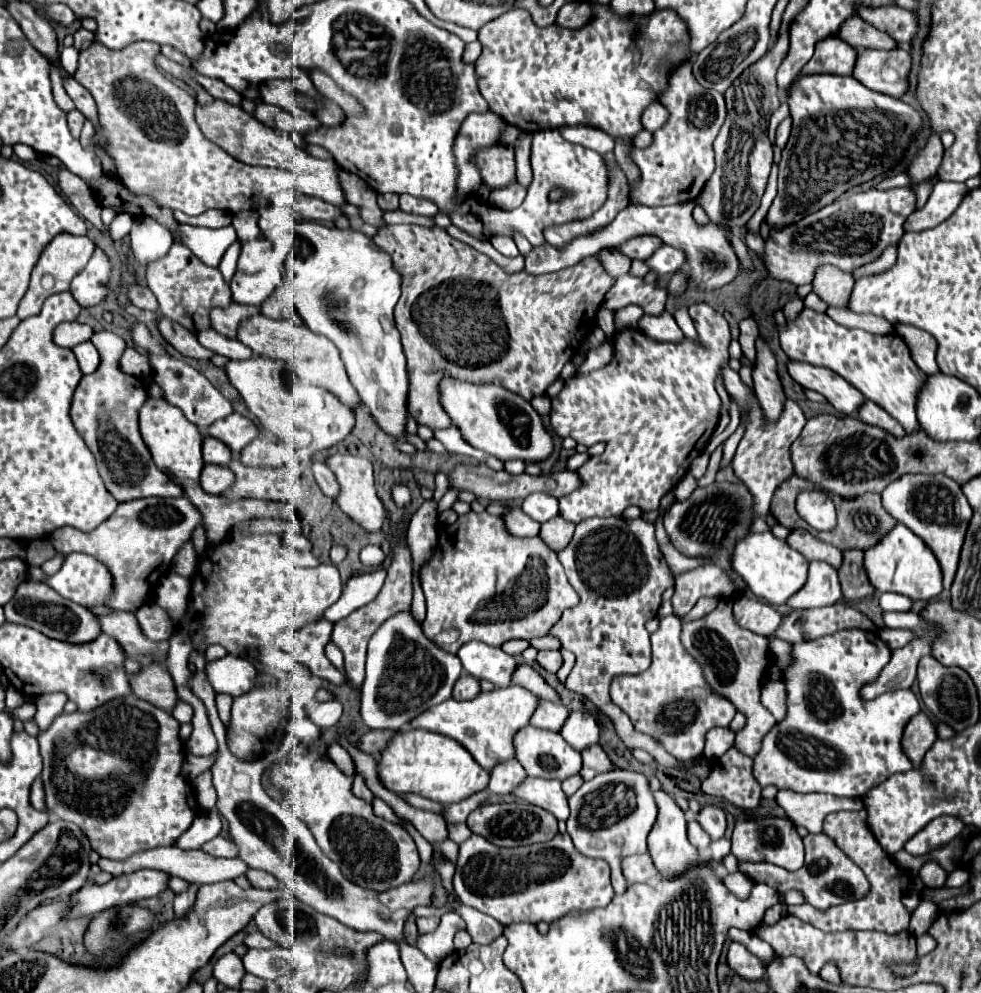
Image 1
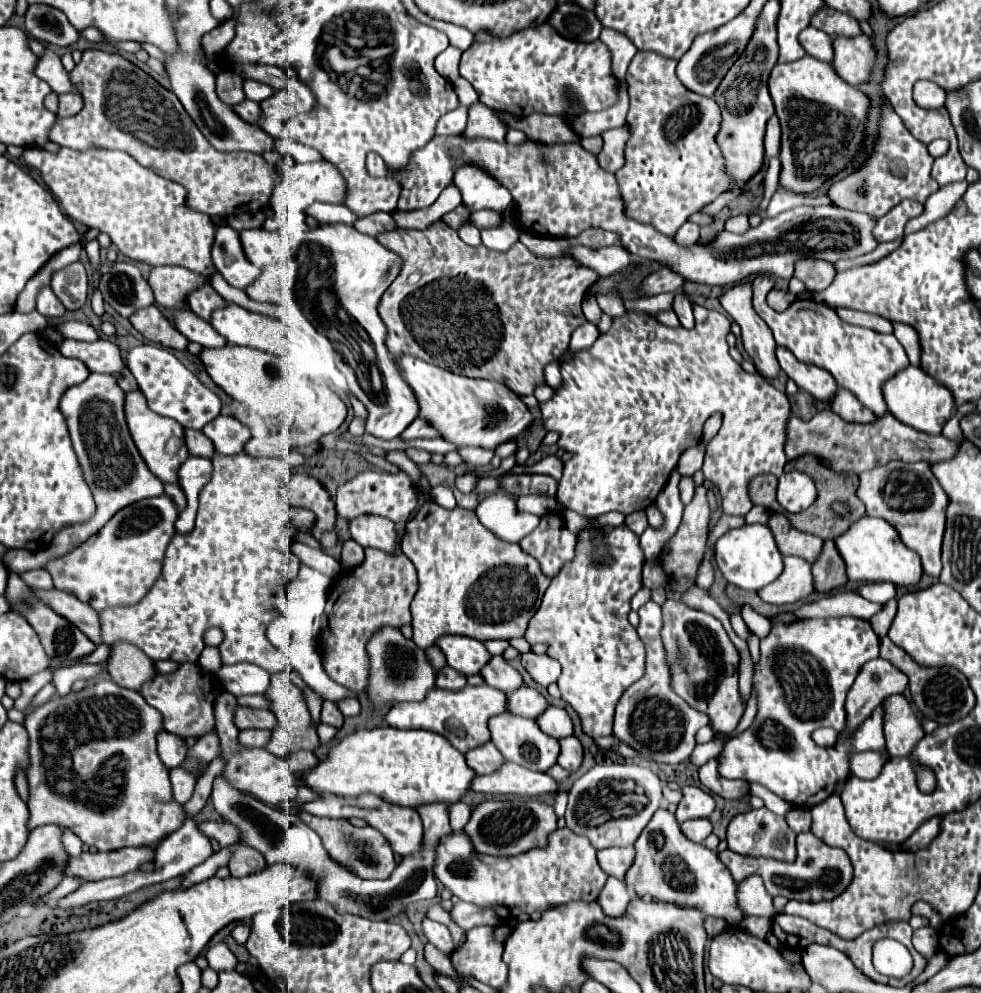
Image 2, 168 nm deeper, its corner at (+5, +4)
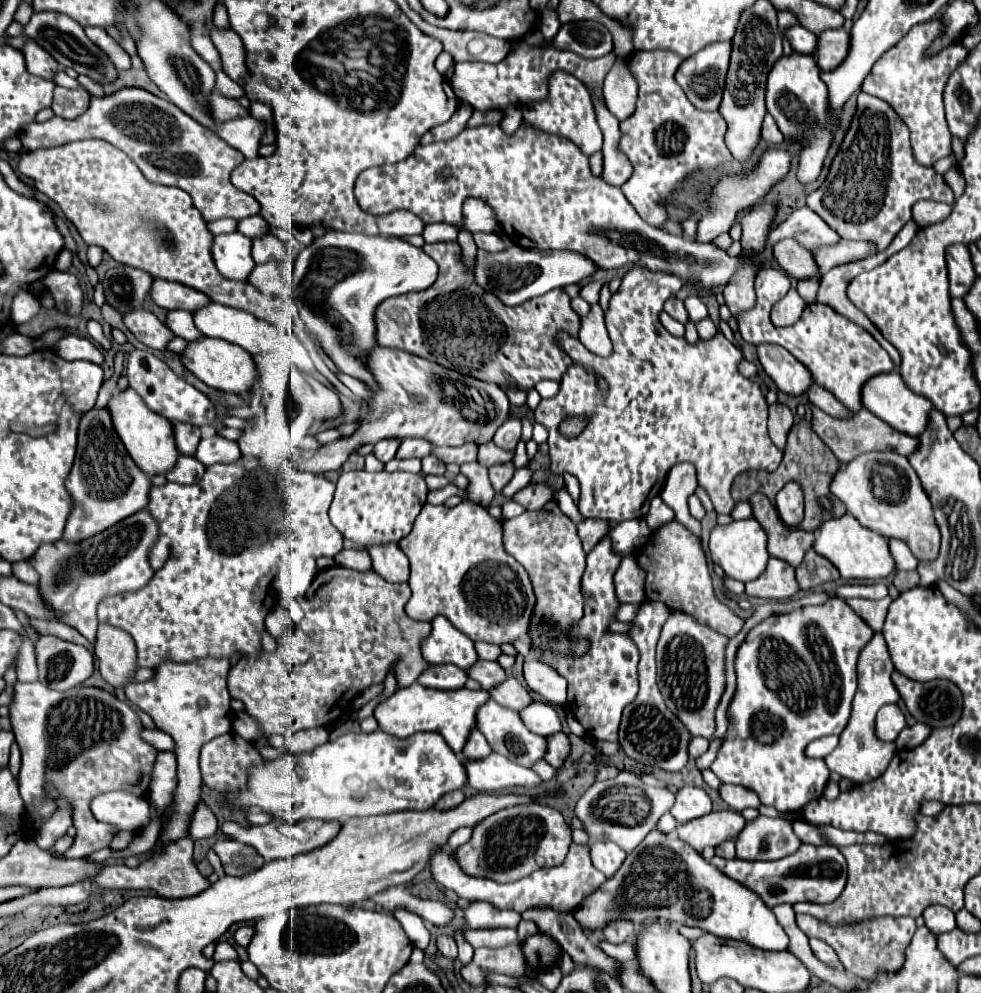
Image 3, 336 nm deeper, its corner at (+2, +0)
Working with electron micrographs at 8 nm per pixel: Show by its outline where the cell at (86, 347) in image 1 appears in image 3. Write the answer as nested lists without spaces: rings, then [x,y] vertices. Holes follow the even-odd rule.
[[[65,335],[61,337],[55,345],[53,345],[55,353],[65,359],[65,361],[91,361],[91,363],[103,363],[103,355],[101,351],[85,337],[77,337],[77,335]]]

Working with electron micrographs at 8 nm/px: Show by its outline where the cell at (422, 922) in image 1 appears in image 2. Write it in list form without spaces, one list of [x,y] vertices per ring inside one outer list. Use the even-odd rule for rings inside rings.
[[[424,919],[422,921],[422,929],[424,929],[424,935],[426,935],[428,943],[432,943],[436,949],[440,949],[444,953],[452,953],[454,951],[454,941],[452,941],[452,935],[450,935],[446,925],[436,923],[432,919]]]

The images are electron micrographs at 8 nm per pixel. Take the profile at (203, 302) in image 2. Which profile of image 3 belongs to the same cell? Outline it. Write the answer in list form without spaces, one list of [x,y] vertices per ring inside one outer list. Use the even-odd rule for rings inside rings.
[[[165,279],[153,281],[151,299],[163,309],[187,309],[191,313],[209,303],[207,295],[203,295],[187,285],[179,285],[175,281],[165,281]]]

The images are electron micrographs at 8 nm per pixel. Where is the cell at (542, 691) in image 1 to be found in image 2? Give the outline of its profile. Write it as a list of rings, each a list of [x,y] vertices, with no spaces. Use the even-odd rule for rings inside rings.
[[[500,655],[492,657],[488,667],[484,667],[484,671],[480,671],[480,675],[484,677],[486,685],[502,689],[504,693],[512,693],[512,691],[516,691],[516,689],[526,685],[522,675]]]

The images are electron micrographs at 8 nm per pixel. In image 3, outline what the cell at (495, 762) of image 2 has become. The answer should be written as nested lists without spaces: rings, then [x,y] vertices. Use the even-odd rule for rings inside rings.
[[[473,729],[467,737],[465,747],[463,747],[463,755],[467,759],[481,759],[481,755],[489,755],[489,753],[491,753],[489,743],[483,739],[483,735],[477,729]]]

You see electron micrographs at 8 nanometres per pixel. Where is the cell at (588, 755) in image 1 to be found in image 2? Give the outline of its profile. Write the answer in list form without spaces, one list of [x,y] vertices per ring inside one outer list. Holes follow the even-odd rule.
[[[576,737],[560,739],[560,747],[562,747],[562,751],[560,751],[558,765],[562,765],[570,773],[578,771],[578,767],[582,765],[582,757],[584,757],[584,747],[582,747],[580,739],[576,739]]]

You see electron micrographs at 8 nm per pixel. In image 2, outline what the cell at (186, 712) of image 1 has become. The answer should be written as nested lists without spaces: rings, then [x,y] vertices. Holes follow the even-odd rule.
[[[182,663],[178,671],[170,675],[156,675],[148,685],[142,687],[140,695],[148,701],[148,705],[156,707],[164,715],[164,729],[176,733],[180,737],[202,737],[214,727],[212,701],[222,693],[222,685],[214,673],[206,673],[198,663]]]

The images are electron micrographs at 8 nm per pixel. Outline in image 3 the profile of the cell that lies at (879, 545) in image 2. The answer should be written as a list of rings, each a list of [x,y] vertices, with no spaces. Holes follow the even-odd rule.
[[[843,515],[837,519],[829,519],[827,523],[821,523],[815,531],[815,543],[813,549],[829,559],[841,573],[843,579],[881,579],[895,571],[891,563],[891,555],[887,551],[887,539],[863,525],[859,525],[853,515]]]

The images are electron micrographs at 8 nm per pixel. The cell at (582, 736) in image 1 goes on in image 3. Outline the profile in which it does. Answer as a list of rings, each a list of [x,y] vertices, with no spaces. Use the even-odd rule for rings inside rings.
[[[533,701],[525,709],[521,709],[519,715],[521,715],[523,723],[527,725],[527,729],[531,729],[537,735],[547,737],[547,735],[553,735],[555,731],[561,731],[559,717],[557,717],[555,709],[549,703]]]

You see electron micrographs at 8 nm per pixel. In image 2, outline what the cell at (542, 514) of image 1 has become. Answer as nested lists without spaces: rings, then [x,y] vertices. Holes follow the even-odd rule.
[[[522,495],[522,497],[518,497],[516,503],[518,503],[520,511],[534,513],[536,517],[546,515],[548,511],[556,509],[556,499],[548,497],[548,495]]]

